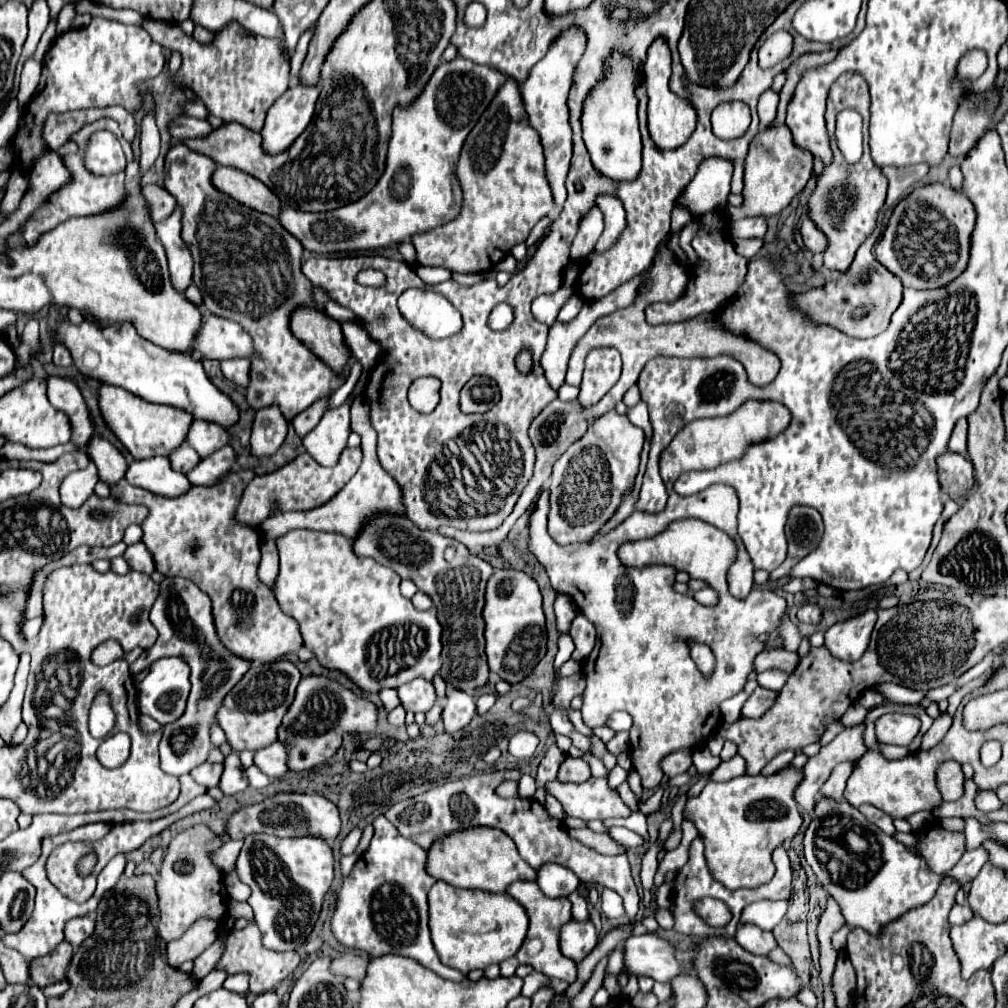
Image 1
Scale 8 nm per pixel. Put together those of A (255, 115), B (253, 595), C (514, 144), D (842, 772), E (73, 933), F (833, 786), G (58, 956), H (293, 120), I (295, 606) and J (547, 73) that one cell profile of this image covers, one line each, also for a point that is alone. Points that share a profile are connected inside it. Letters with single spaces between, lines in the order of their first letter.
A
B
C
D F
E
G
H
I
J

